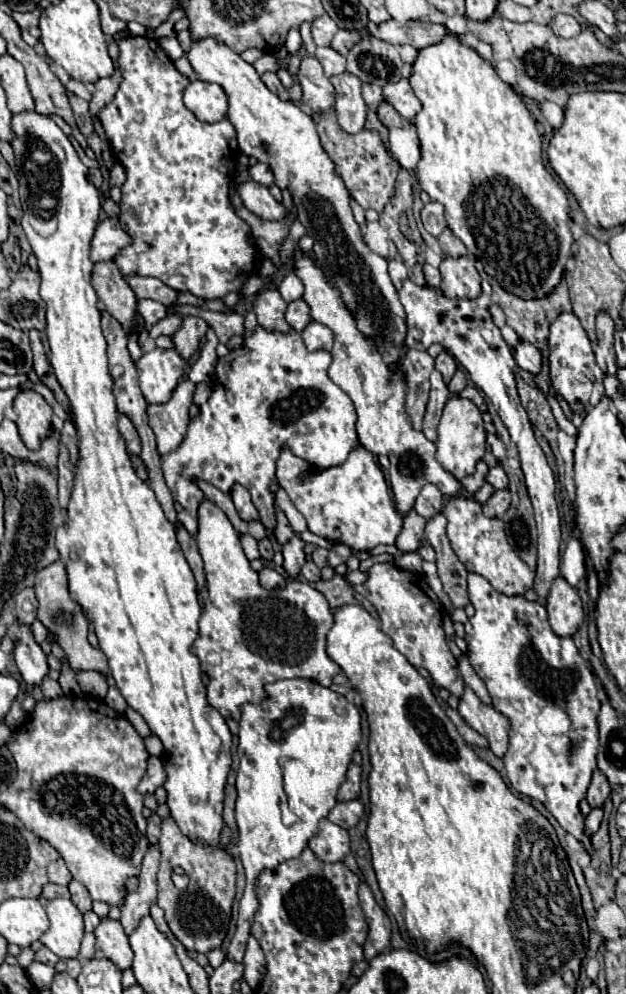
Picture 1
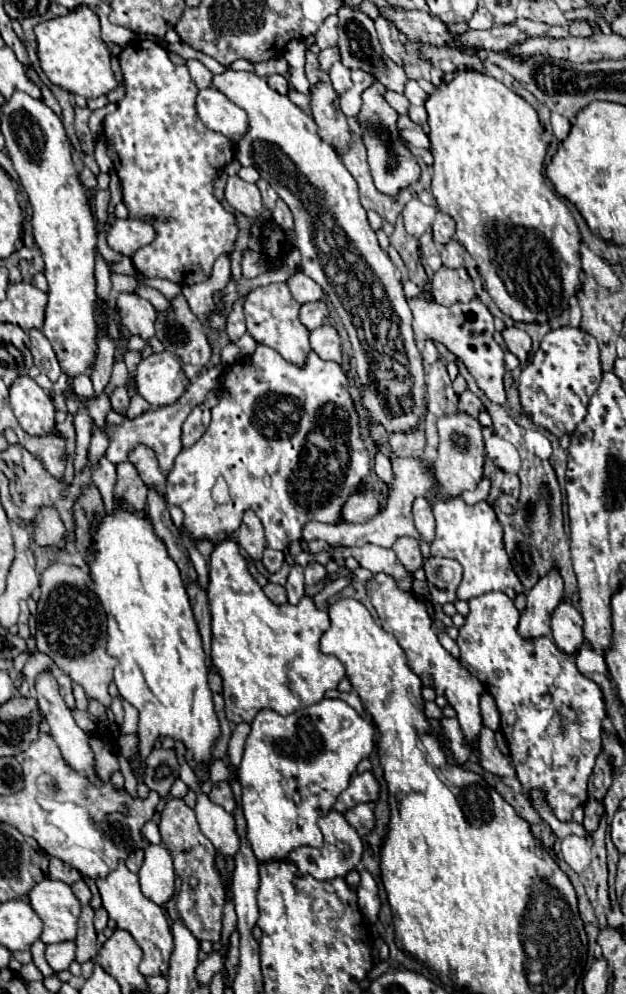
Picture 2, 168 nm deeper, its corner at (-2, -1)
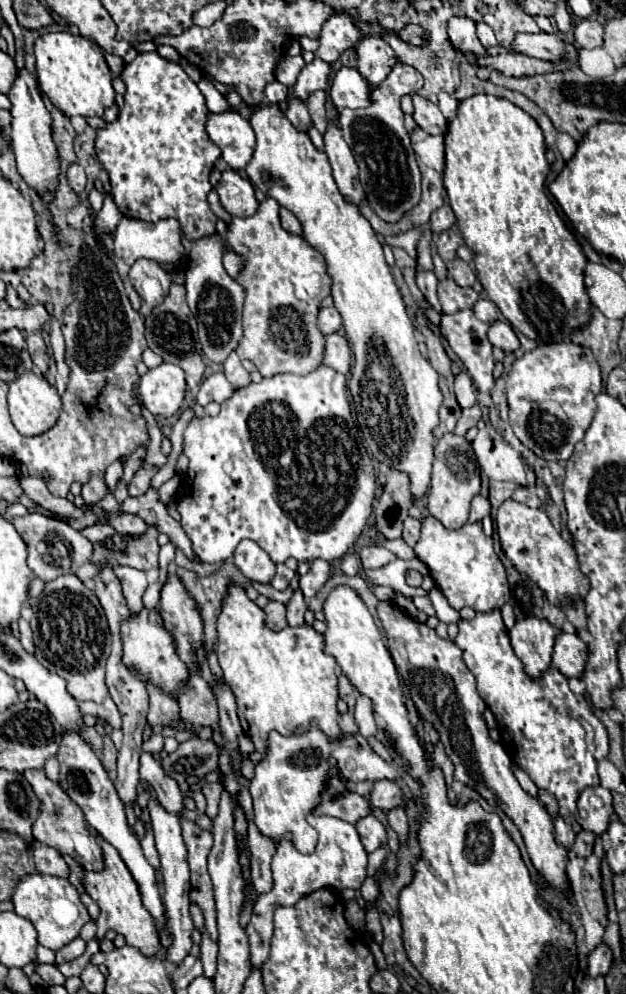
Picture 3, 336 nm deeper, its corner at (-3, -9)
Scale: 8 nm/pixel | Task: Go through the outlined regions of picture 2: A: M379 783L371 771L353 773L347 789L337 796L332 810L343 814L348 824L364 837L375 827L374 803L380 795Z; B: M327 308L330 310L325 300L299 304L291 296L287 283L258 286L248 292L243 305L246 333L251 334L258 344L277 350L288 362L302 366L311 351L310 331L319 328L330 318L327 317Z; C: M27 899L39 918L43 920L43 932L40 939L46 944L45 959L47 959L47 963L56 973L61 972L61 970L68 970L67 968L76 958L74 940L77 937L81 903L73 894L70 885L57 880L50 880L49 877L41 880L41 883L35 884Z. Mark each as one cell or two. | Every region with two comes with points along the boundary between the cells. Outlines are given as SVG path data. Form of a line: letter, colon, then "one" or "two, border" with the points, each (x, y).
A: two, border (372, 804), (370, 802), (357, 803), (343, 814)
B: two, border (301, 305), (297, 317), (310, 330)
C: two, border (73, 941), (69, 940), (46, 945)

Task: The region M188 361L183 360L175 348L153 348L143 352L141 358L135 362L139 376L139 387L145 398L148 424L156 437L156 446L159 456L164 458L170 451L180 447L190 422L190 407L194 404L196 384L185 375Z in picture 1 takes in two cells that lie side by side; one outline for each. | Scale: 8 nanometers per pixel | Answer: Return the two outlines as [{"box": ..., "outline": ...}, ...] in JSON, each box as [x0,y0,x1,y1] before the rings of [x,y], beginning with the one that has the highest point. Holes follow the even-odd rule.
[{"box":[135,348,188,404],"outline":[[[153,348],[143,352],[135,362],[139,387],[148,404],[168,403],[185,375],[188,361],[183,360],[175,348]]]},{"box":[148,376,196,458],"outline":[[[185,376],[179,380],[168,403],[148,404],[148,424],[156,437],[157,451],[162,458],[180,447],[180,443],[185,439],[195,393],[196,384]]]}]

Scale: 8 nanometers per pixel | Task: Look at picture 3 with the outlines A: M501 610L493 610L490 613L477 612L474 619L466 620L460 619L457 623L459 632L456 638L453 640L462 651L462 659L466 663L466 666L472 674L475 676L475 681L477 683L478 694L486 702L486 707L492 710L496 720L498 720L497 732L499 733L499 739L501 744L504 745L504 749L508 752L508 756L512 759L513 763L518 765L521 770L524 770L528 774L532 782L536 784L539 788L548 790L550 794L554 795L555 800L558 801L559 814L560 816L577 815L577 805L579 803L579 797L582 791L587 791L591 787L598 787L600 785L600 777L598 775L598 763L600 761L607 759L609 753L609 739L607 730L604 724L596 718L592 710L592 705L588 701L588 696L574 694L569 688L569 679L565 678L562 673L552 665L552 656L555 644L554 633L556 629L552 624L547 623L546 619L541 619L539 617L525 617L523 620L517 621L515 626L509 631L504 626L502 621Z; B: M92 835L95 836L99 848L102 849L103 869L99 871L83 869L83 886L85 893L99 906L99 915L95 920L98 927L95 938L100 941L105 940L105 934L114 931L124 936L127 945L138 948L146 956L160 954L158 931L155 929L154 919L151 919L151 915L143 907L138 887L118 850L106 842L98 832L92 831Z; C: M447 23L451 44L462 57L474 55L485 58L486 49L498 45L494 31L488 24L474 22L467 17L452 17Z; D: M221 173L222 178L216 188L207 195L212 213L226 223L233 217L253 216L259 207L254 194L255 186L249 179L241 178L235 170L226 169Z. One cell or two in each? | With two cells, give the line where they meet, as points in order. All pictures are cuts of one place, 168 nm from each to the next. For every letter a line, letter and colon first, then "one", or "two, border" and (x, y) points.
A: two, border (509, 631), (507, 634), (510, 647), (523, 670), (531, 678), (540, 678), (551, 664)
B: one
C: two, border (477, 23), (476, 35), (479, 43), (485, 49)
D: two, border (215, 189), (222, 207), (232, 217)

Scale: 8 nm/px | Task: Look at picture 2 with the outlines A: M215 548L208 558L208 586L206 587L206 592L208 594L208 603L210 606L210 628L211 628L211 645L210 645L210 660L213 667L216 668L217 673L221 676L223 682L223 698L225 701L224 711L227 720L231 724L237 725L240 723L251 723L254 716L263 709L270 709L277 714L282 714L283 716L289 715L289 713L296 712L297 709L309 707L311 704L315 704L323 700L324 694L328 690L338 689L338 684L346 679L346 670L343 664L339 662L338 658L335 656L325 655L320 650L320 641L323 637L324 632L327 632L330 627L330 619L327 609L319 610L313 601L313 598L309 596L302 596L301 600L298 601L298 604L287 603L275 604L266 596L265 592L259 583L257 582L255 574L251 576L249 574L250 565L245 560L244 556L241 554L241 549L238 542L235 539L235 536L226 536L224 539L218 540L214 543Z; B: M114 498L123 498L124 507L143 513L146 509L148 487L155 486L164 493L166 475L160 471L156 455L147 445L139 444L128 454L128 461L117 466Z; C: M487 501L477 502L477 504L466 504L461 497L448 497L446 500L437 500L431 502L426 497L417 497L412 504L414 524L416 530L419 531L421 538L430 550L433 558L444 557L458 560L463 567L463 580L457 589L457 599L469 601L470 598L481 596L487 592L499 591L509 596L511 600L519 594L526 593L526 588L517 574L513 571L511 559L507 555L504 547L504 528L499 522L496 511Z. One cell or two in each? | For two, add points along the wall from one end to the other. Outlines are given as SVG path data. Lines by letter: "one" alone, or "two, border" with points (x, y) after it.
A: one
B: two, border (127, 461), (134, 467), (140, 479), (147, 487)
C: two, border (433, 502), (431, 507), (434, 515), (435, 533), (430, 545)

